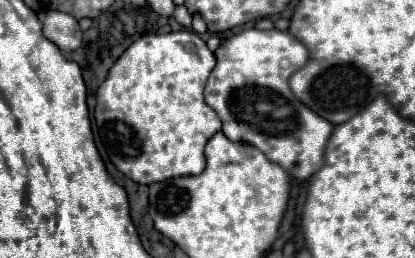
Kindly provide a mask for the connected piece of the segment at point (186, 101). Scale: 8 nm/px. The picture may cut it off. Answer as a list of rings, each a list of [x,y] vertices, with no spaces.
[[[191,30],[169,34],[149,34],[135,40],[111,66],[107,80],[97,90],[95,122],[105,142],[109,160],[119,172],[137,184],[163,182],[177,176],[195,176],[205,170],[203,148],[221,130],[221,120],[203,100],[203,88],[215,68],[213,52],[205,40]]]

